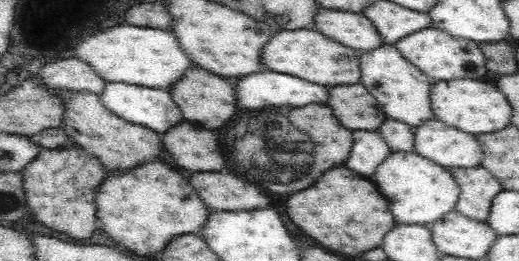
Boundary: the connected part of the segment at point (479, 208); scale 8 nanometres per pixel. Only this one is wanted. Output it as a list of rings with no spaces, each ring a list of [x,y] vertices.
[[[482,166],[476,168],[448,168],[458,184],[459,196],[454,210],[469,219],[486,223],[494,196],[502,191],[498,179]]]

